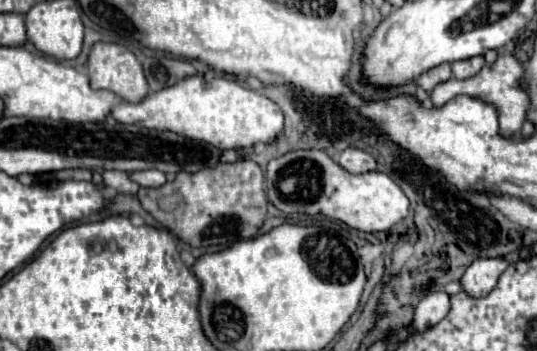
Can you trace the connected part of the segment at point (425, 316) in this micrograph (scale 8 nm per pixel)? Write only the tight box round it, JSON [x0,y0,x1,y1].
[408,291,450,331]

